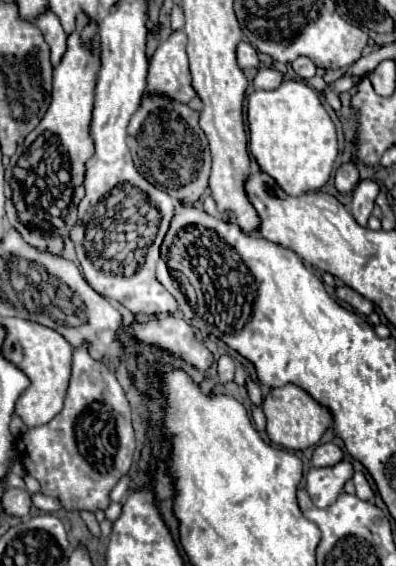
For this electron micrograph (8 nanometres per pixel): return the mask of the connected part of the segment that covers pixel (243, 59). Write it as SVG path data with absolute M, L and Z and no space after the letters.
M240 42L236 48L236 58L240 68L256 68L258 66L258 54L248 42Z

